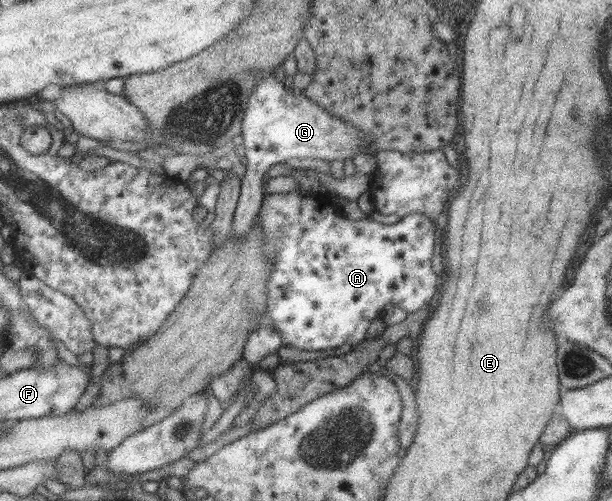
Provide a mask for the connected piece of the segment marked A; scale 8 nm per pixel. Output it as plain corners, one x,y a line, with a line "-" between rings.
295,190
286,193
265,194
264,198
262,198
258,216
261,218
265,238
272,243
271,248
274,249
274,260
272,260
274,270
266,278
266,313
274,322
275,331
281,336
284,344
288,346
308,351
326,351
326,348
335,349
337,346
342,346
342,344
355,346
368,337
366,328
374,318
381,316
384,305
388,302
400,307
406,313
410,313
425,306
424,304
427,304
430,298
434,296
434,282
436,282
437,276
432,272
432,253
435,250
436,240
435,226
428,218
422,217
421,214
411,214
411,216
406,216
395,224
378,224
372,218
364,218
353,222
342,216
338,207
327,197
314,199
312,196
302,196
298,190

